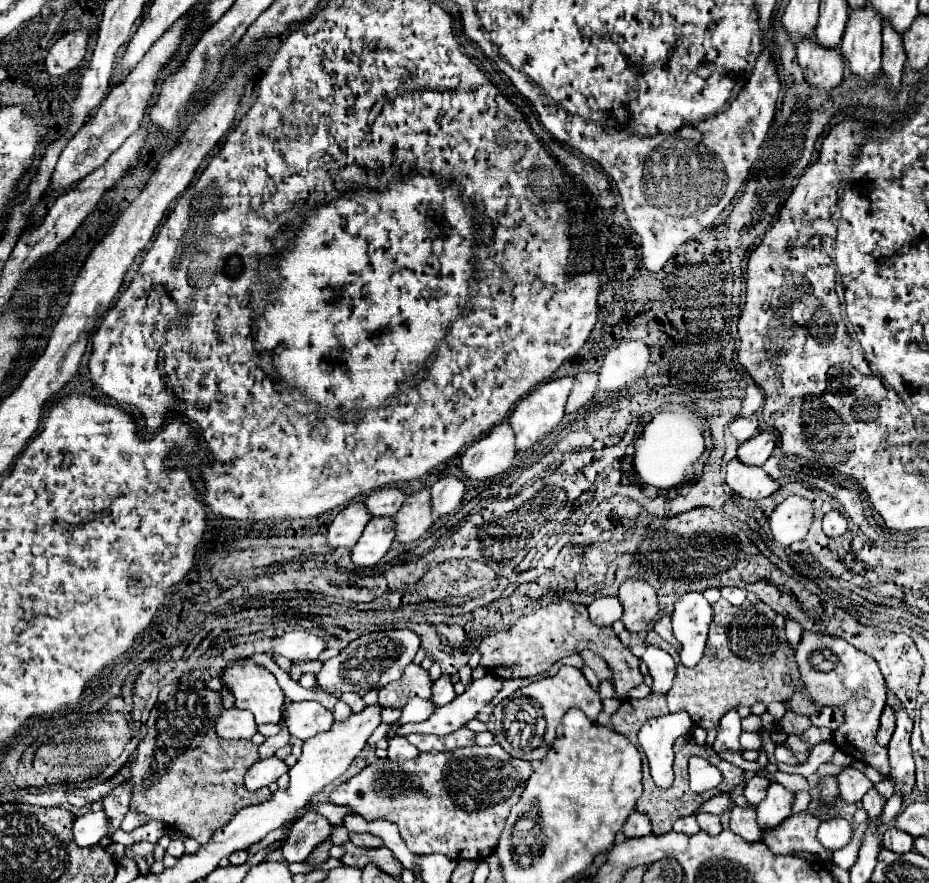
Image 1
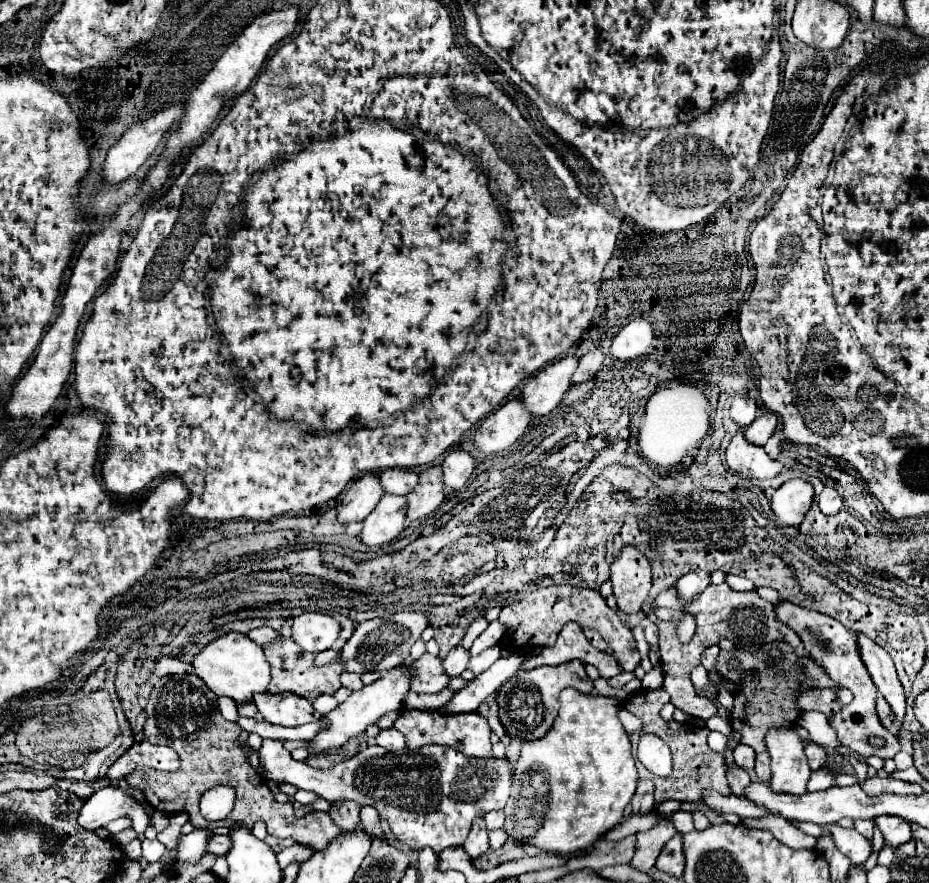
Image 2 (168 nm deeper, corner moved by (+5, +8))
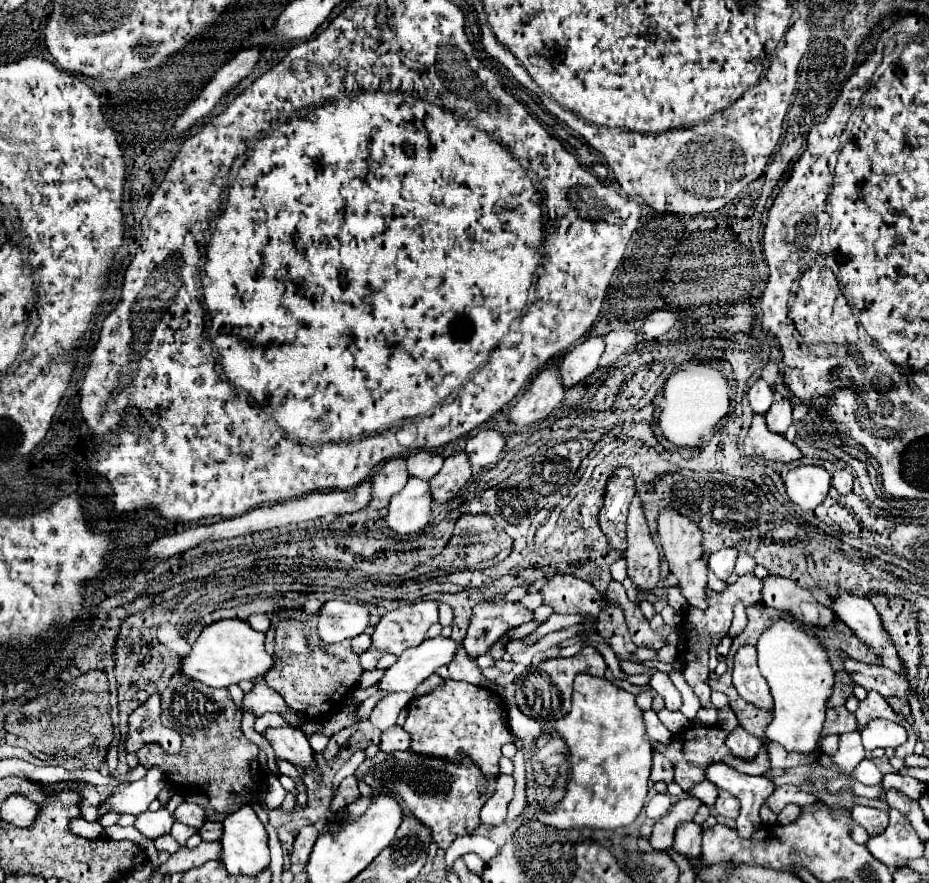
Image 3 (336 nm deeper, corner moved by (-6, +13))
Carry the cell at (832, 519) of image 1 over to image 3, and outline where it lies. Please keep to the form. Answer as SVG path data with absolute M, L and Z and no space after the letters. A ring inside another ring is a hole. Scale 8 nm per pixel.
M837 470L833 474L833 486L839 494L849 494L853 490L853 476L845 470Z

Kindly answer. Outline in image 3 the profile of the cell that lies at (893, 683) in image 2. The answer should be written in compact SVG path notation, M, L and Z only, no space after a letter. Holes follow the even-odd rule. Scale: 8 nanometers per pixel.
M841 592L833 598L833 610L841 622L845 622L853 634L879 658L879 664L893 674L907 678L903 660L899 658L897 648L891 642L889 632L883 628L881 618L875 606L867 598L859 598L847 592Z

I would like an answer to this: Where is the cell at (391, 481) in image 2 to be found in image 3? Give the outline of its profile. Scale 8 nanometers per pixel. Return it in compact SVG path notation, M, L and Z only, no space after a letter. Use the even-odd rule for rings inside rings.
M419 450L407 458L409 476L415 476L421 480L431 480L441 470L441 464L443 464L443 456L437 452Z

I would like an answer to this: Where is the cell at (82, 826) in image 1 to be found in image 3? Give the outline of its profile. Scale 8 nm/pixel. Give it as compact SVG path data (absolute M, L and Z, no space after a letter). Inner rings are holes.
M151 768L145 778L123 786L121 790L113 792L107 800L103 800L99 806L97 820L101 820L109 812L135 814L135 816L145 812L149 804L157 798L157 794L163 790L163 786L165 786L165 776L161 774L159 768Z

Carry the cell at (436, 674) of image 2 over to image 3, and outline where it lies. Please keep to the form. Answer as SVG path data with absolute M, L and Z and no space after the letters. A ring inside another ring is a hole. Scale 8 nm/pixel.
M459 650L447 666L441 666L441 670L437 670L437 674L445 680L461 680L461 682L469 682L469 684L481 684L485 680L485 676L481 676L481 670L477 668L475 660L471 660L465 654L465 650Z

